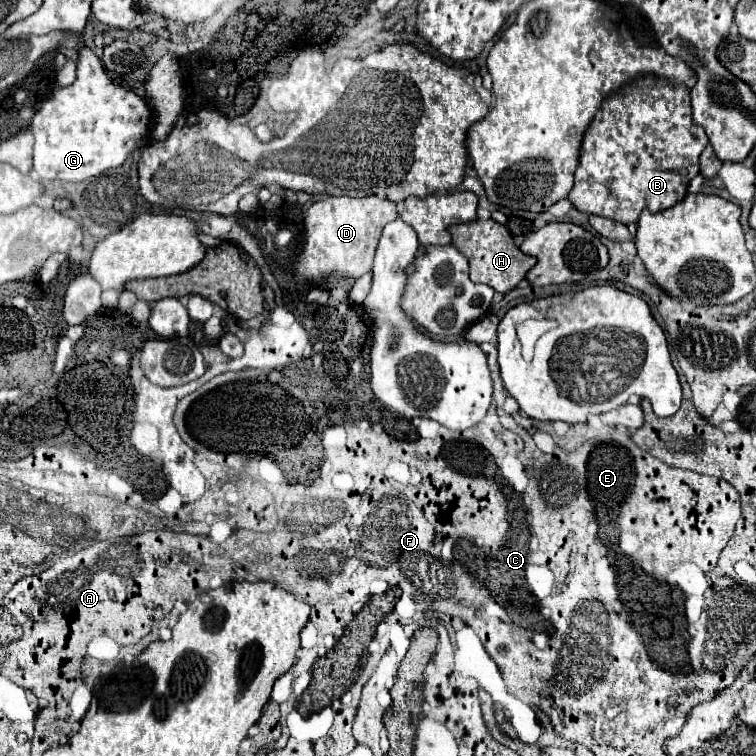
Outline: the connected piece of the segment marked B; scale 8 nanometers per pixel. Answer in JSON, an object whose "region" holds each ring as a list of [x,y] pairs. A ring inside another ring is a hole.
{"region":[[[643,73],[619,87],[613,97],[603,99],[601,109],[583,135],[575,187],[569,193],[573,207],[629,225],[639,219],[643,209],[659,213],[683,201],[689,181],[699,173],[699,155],[709,143],[703,127],[693,123],[689,89]],[[609,101],[615,101],[615,107],[621,103],[619,115],[607,113]]]}

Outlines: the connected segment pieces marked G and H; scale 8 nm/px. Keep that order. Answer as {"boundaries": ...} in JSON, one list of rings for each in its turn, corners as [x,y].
{"boundaries":[[[[79,43],[77,57],[77,81],[71,87],[55,89],[31,121],[35,135],[33,169],[41,179],[85,181],[123,165],[133,151],[149,141],[151,109],[145,99],[113,83],[101,59],[85,43]]],[[[477,219],[471,223],[459,223],[451,227],[453,245],[469,259],[471,279],[475,283],[485,283],[493,287],[497,293],[507,293],[515,289],[527,275],[527,271],[537,263],[535,257],[525,255],[513,241],[513,235],[505,225],[499,225],[493,219]]]]}

